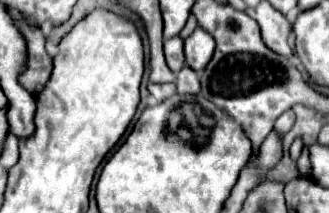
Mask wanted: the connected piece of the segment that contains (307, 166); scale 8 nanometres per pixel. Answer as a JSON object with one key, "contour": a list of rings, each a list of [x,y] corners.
{"contour":[[[305,146],[297,160],[298,175],[301,177],[309,177],[311,175],[311,163],[309,159],[309,147]]]}

